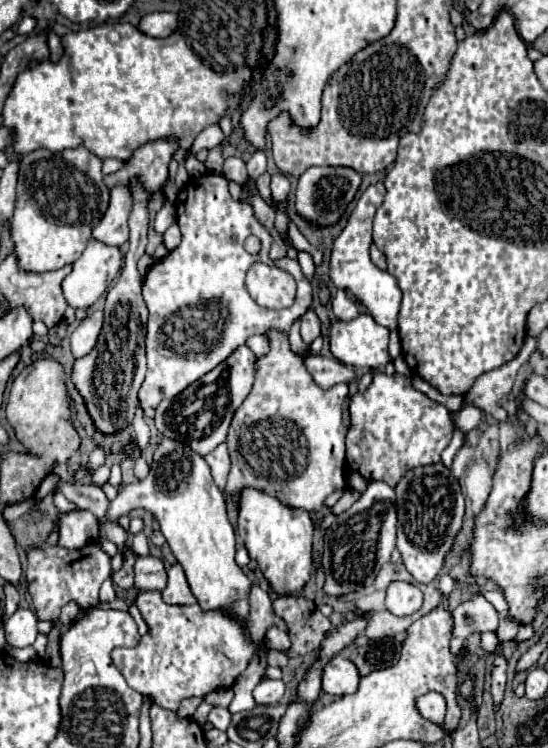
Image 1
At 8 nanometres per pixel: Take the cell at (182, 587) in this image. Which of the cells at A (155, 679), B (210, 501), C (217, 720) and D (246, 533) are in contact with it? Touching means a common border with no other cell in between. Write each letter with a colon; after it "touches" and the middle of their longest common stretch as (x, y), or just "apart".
A: touches (174, 604)
B: touches (187, 581)
C: apart
D: apart

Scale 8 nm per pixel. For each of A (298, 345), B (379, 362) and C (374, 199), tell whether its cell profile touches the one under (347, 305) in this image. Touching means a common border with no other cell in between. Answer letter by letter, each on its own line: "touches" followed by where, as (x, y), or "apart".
A: apart
B: touches (348, 320)
C: touches (350, 295)

